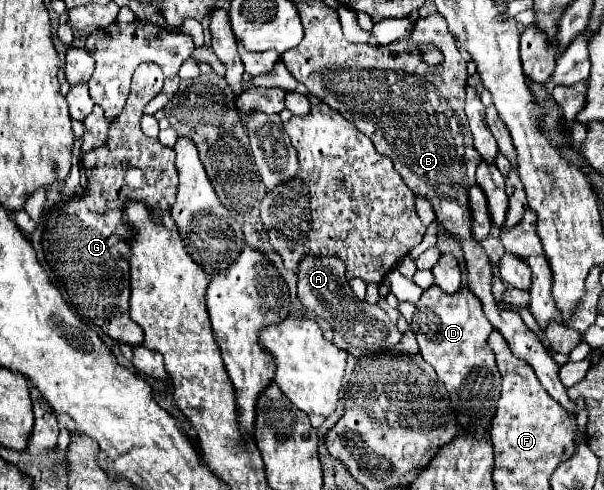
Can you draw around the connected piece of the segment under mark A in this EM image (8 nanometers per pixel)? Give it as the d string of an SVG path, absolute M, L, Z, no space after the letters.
M302 256L298 264L298 298L304 304L304 308L318 318L324 318L334 328L334 344L342 350L352 352L354 356L362 358L368 352L378 352L385 342L385 348L391 348L398 343L402 334L396 328L396 324L390 320L390 316L378 306L378 314L368 314L370 306L356 298L352 292L348 280L346 280L346 264L342 264L342 258L314 258L314 256Z

